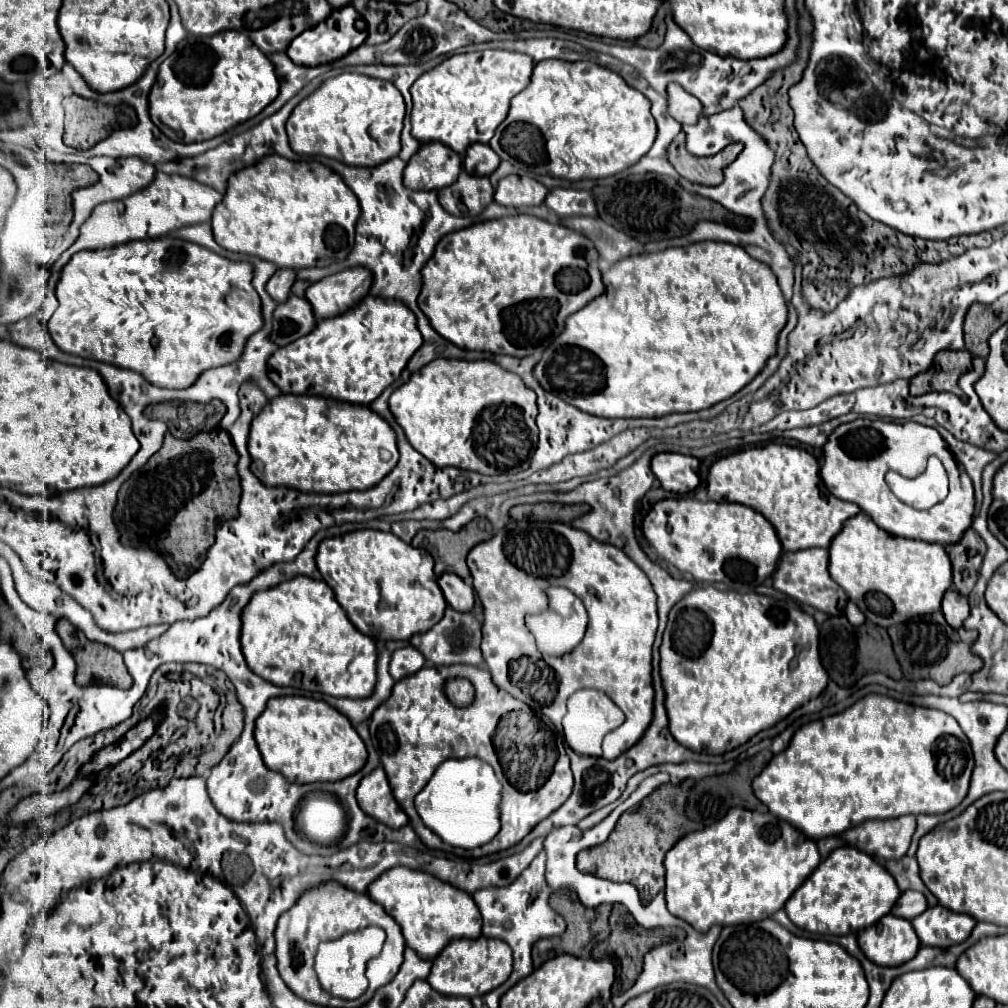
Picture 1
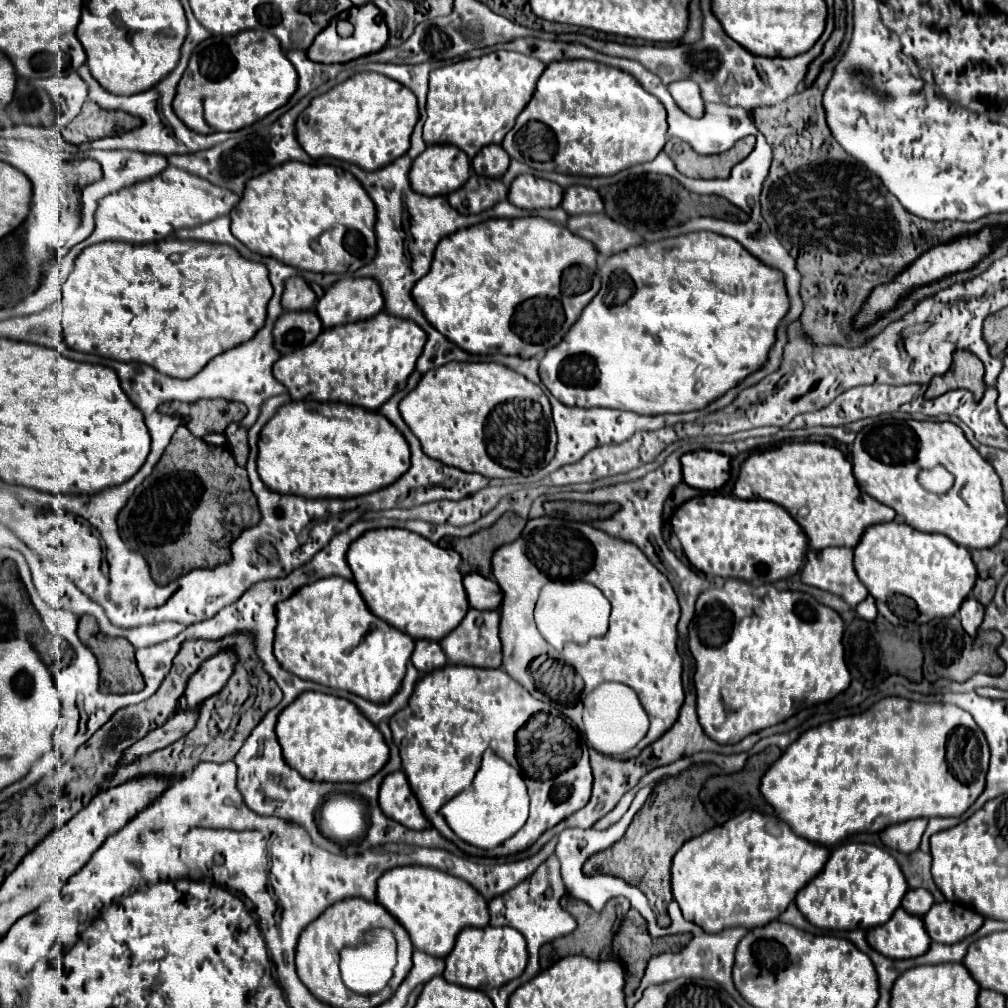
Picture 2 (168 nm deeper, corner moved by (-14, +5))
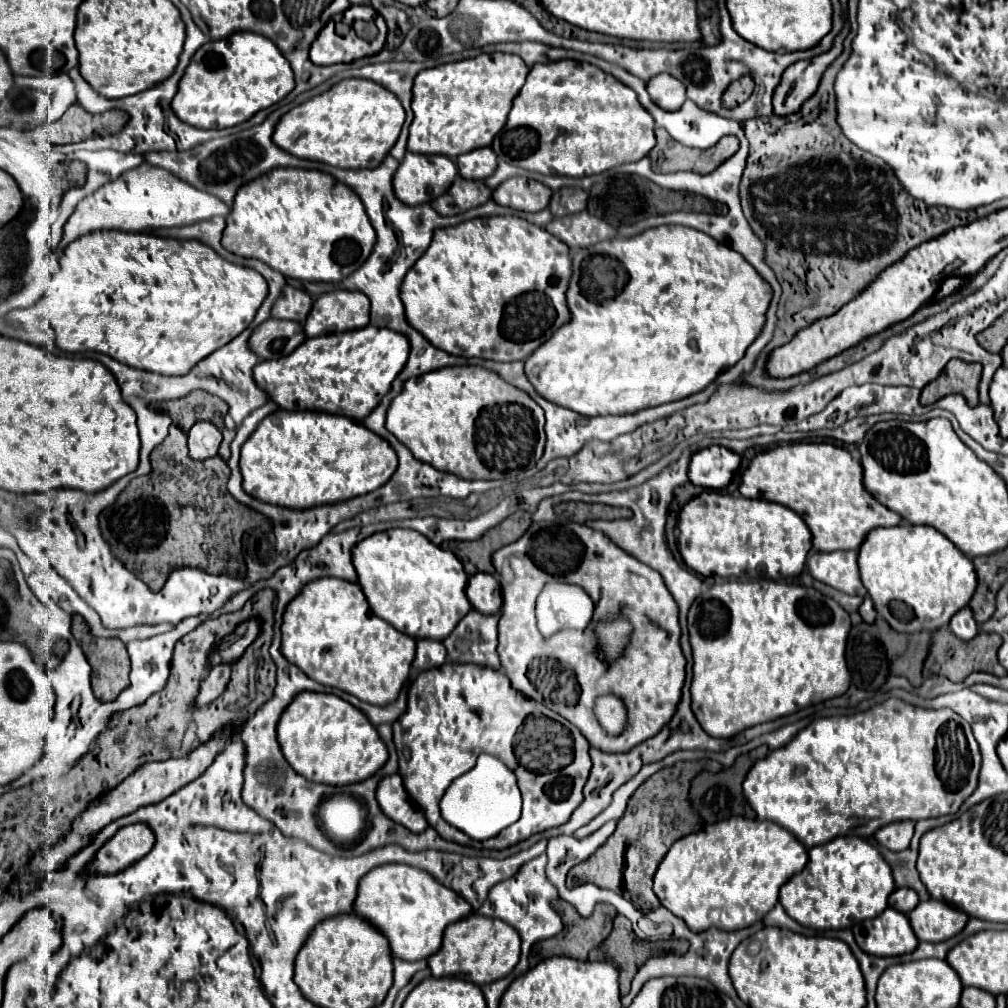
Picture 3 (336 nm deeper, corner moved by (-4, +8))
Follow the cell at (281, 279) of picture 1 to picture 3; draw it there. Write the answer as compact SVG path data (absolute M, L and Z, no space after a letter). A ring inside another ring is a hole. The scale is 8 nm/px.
M286 285L282 291L282 297L278 297L278 301L272 307L272 317L304 323L310 309L312 309L312 297L306 291Z

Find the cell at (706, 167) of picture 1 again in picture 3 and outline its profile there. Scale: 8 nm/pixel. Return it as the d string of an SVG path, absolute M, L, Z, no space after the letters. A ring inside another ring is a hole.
M724 137L718 145L704 151L670 141L668 145L654 147L654 151L650 151L650 157L656 173L672 173L672 171L710 173L720 163L724 163L730 155L734 155L738 147L740 143L736 137Z

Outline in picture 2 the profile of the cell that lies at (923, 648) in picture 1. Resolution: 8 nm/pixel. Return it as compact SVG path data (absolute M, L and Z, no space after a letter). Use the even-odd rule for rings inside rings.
M956 614L950 618L936 618L920 626L920 642L922 642L922 652L924 652L922 670L928 682L934 682L938 678L950 678L956 682L964 682L976 672L986 672L986 674L1004 672L1004 662L996 654L996 648L1002 642L1002 634L980 630L978 636L972 638L960 626L960 620Z

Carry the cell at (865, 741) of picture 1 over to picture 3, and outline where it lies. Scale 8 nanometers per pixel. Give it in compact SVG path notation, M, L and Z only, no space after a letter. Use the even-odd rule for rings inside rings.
M888 699L868 711L812 721L788 745L776 749L748 771L744 779L744 797L756 811L758 819L782 825L810 849L838 835L870 837L882 825L894 821L918 821L956 813L974 793L978 771L978 743L970 725L962 717L950 709L934 711ZM782 787L798 787L798 791L782 791Z

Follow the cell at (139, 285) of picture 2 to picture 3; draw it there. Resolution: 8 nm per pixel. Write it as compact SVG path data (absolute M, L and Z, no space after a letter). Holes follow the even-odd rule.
M94 231L72 241L44 295L62 351L98 351L136 369L186 375L198 361L240 335L268 295L268 283L248 267L222 259L200 241L174 241L148 233Z

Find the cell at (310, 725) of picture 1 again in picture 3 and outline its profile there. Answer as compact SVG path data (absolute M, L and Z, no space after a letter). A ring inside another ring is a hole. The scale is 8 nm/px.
M302 691L284 709L278 721L278 741L286 761L314 783L348 785L372 777L388 759L388 749L368 717L330 693Z

